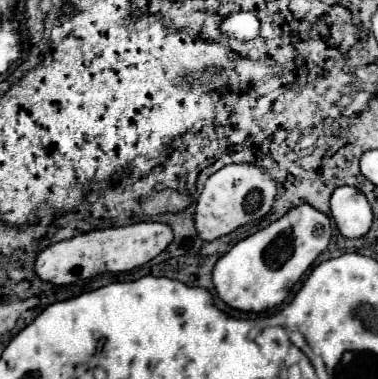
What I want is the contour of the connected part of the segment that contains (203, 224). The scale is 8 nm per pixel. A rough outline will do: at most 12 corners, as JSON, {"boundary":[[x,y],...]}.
{"boundary":[[257,165],[209,177],[195,227],[215,241],[259,221],[277,187]]}

